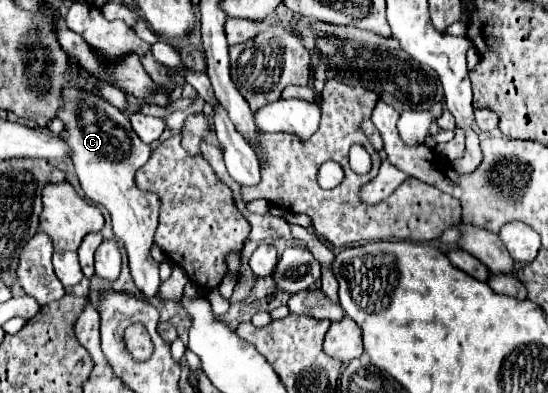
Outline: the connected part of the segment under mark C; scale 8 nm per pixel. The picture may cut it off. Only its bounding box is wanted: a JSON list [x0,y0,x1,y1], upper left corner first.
[56,84,160,300]

